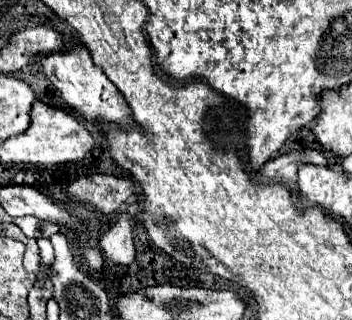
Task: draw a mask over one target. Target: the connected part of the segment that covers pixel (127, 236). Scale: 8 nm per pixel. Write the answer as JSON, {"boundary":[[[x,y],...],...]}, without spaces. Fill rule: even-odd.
{"boundary":[[[120,213],[114,227],[100,239],[100,247],[110,263],[130,265],[134,261],[134,241],[132,241],[132,225],[130,215]]]}

